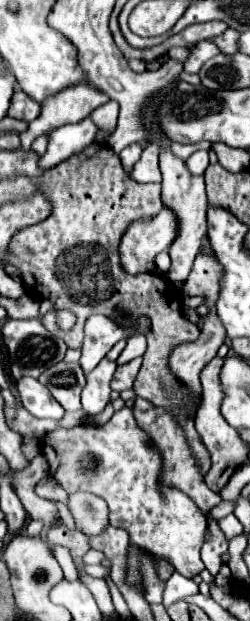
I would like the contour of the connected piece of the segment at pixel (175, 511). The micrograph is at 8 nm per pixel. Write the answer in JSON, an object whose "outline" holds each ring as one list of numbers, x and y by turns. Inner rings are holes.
{"outline":[[130,407,116,411,104,425,78,425,46,433,40,439,40,453,48,461,50,475,68,493,88,491,102,497,108,505,112,527,124,529,134,545,166,557,184,577,196,577,204,569,200,547,206,533,206,517,188,495,160,487,160,455,136,425]]}

